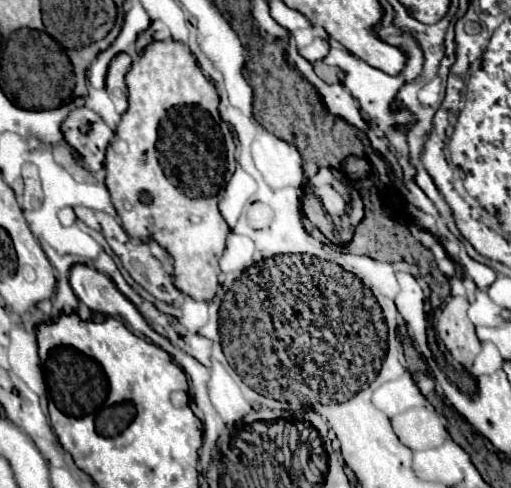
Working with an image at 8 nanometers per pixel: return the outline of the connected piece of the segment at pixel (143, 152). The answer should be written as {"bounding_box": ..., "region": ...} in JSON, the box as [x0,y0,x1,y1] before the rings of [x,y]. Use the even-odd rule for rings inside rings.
{"bounding_box":[105,41,229,301],"region":[[[179,41],[151,43],[145,53],[133,61],[125,81],[129,89],[129,109],[123,113],[115,139],[107,149],[105,187],[111,193],[111,201],[127,235],[139,241],[151,239],[169,253],[173,259],[175,287],[195,301],[211,301],[219,289],[219,257],[223,255],[229,233],[229,227],[217,209],[219,195],[189,199],[177,191],[161,171],[155,143],[159,137],[159,123],[171,107],[199,107],[219,123],[219,95],[213,83],[201,73],[189,47]],[[169,193],[177,197],[169,197]]]}

